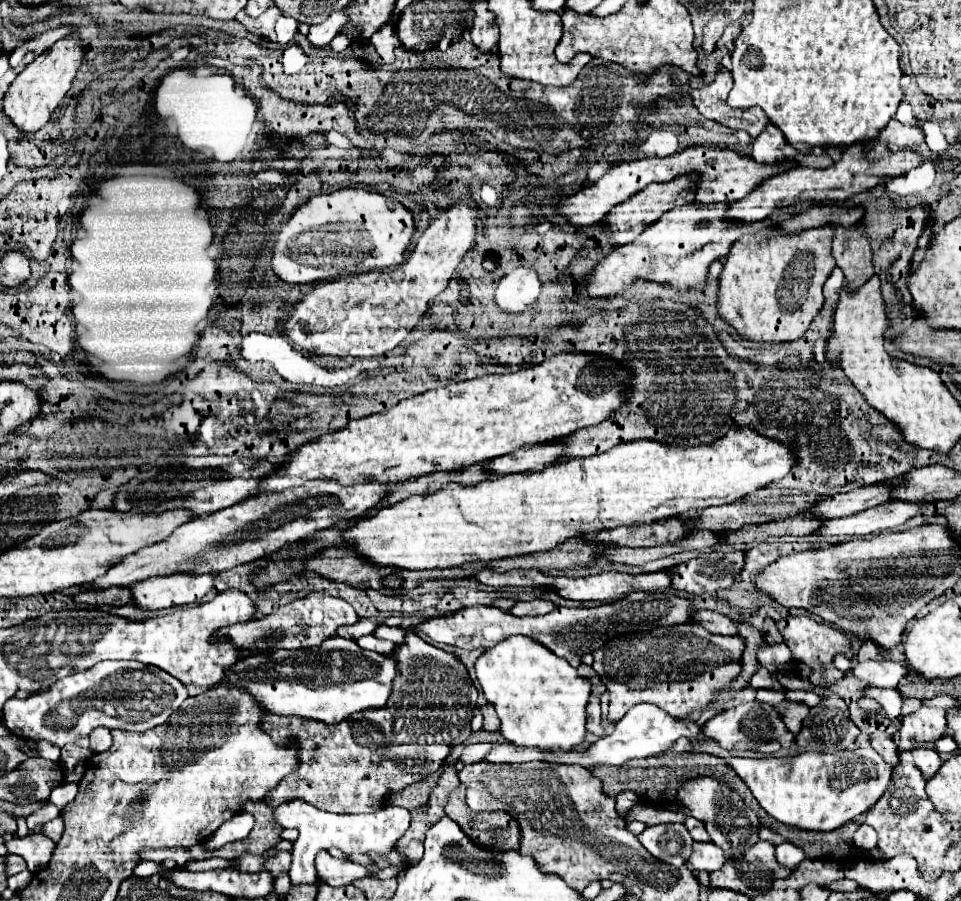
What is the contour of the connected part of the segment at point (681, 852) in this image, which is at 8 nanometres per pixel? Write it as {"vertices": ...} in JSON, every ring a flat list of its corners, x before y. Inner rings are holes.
{"vertices":[[655,824,639,834,641,844,661,862,683,866,691,856,693,838,683,824]]}

